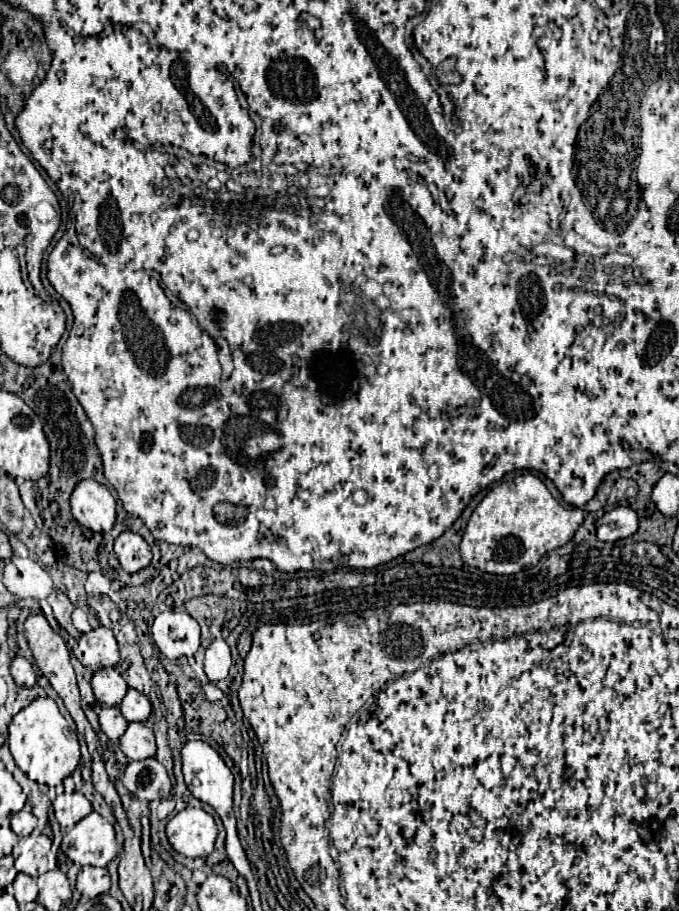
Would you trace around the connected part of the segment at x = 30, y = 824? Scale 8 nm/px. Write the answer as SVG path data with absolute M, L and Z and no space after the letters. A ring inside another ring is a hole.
M26 803L21 812L17 812L17 816L13 816L11 820L11 830L17 836L29 836L37 828L37 818L33 816L31 806Z

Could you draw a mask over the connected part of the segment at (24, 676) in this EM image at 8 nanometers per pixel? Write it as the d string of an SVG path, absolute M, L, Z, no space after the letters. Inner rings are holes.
M21 656L13 658L13 662L11 662L11 676L13 676L15 684L21 686L21 688L33 688L37 684L37 678L35 678L31 662L21 658Z

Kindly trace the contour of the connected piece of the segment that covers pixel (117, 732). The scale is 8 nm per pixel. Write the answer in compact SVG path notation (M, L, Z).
M103 708L99 714L99 724L101 724L101 730L113 742L117 742L125 734L125 728L127 728L127 720L121 716L119 708Z

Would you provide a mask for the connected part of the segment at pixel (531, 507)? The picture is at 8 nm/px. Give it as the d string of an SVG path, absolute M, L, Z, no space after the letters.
M521 474L512 482L503 482L493 488L473 510L463 532L461 556L473 568L489 574L511 576L537 566L541 556L565 546L581 524L583 510L563 508L537 476Z

